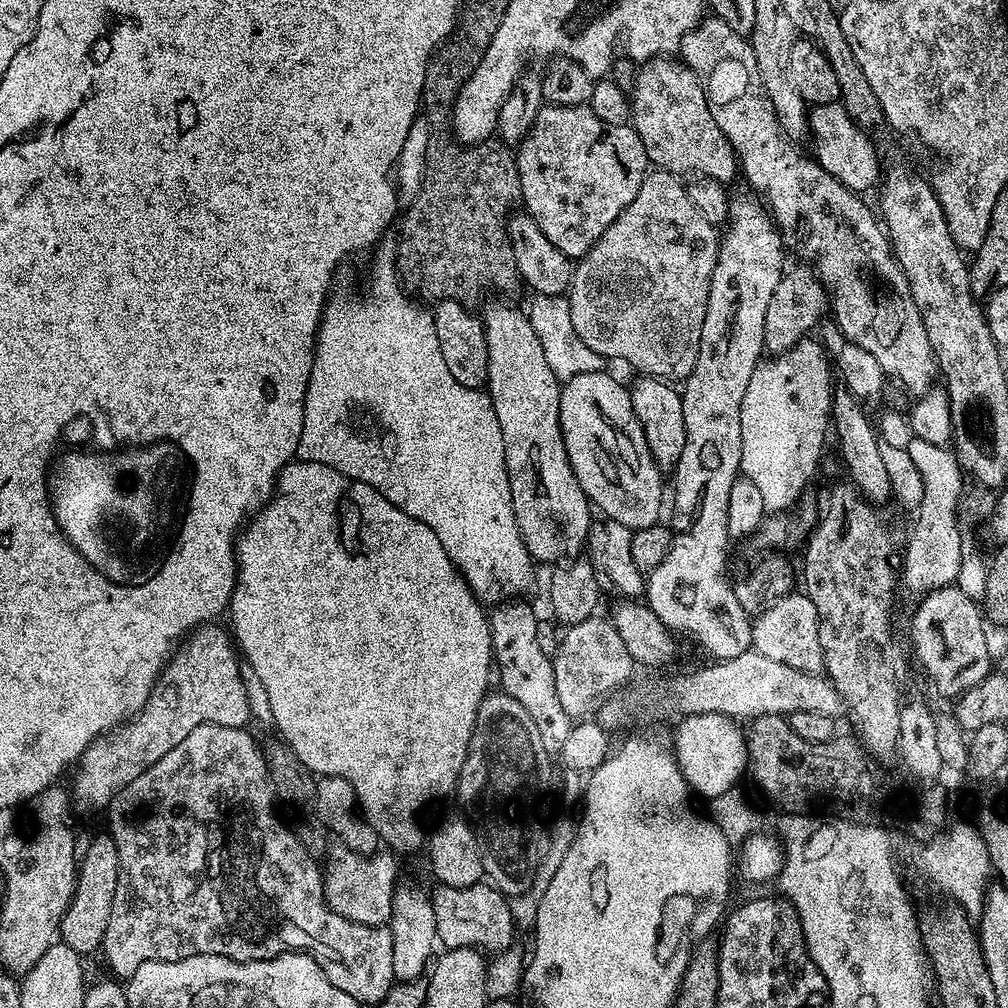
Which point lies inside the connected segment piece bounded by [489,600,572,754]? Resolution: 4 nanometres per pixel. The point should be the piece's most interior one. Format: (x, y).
(528, 675)

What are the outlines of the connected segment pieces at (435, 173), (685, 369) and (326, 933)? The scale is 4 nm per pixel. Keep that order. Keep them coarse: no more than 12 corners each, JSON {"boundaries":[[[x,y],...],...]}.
{"boundaries":[[[503,142],[429,151],[400,232],[403,287],[472,302],[522,284]],[[673,173],[579,257],[574,330],[669,382],[700,353],[717,229]],[[288,852],[284,944],[338,990],[379,1005],[394,986],[387,927],[334,914],[317,861]]]}

